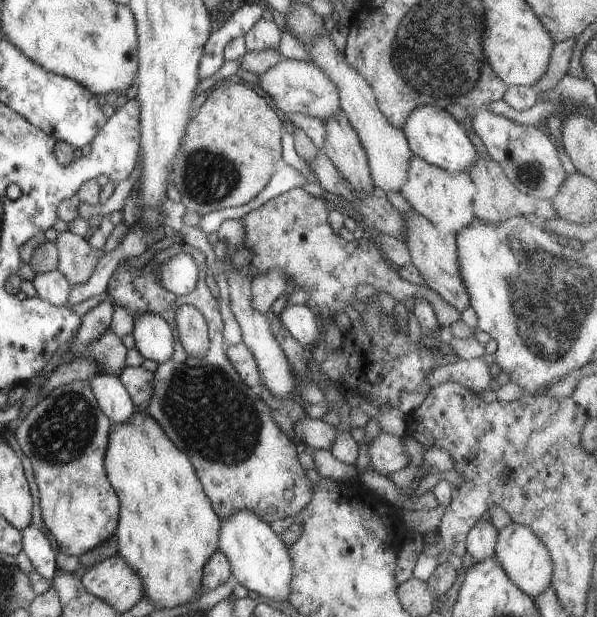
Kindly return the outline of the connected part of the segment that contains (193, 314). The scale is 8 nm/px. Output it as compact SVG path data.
M183 304L177 312L178 334L185 351L194 358L203 357L209 349L209 331L203 307Z

